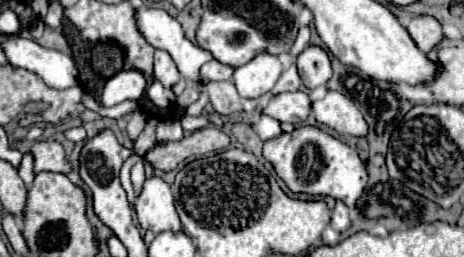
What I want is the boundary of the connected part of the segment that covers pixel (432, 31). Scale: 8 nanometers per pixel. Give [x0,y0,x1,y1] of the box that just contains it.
[406,16,442,52]

